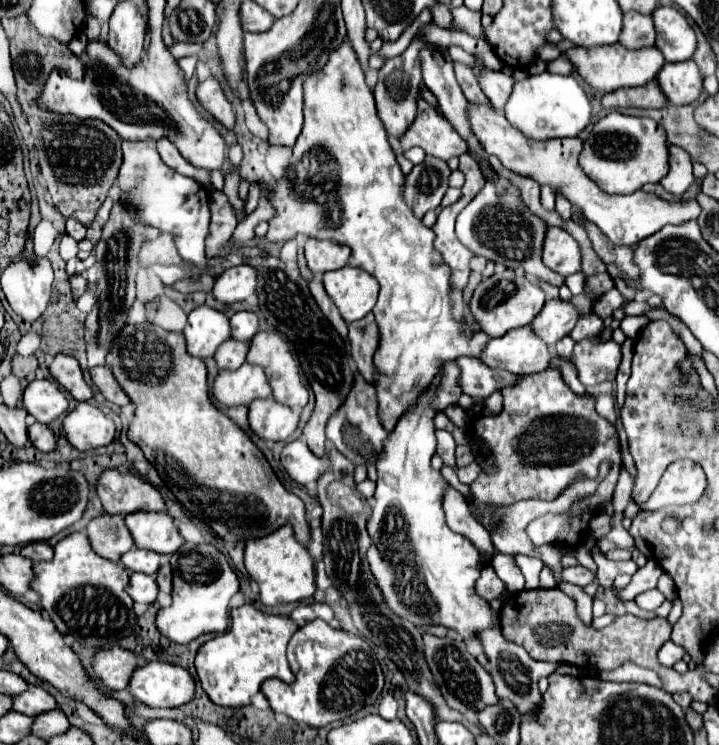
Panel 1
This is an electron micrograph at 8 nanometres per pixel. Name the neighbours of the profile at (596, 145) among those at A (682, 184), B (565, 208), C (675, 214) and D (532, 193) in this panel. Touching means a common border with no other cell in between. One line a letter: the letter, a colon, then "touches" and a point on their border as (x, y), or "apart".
A: touches (668, 164)
B: apart
C: touches (595, 182)
D: apart

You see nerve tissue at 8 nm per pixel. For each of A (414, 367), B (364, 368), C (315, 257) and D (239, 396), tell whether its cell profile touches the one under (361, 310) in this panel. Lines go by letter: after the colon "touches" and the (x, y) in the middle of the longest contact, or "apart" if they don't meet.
A: touches (373, 277)
B: touches (359, 319)
C: touches (334, 269)
D: apart

